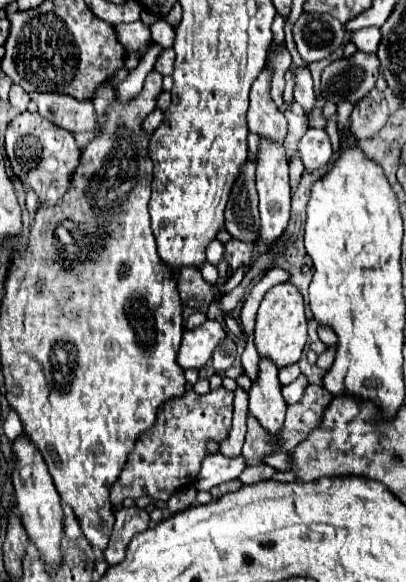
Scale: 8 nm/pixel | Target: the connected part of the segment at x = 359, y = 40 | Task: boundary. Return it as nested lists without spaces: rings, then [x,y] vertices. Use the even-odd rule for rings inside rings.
[[[363,28],[363,30],[351,32],[349,40],[361,52],[375,52],[377,46],[379,46],[379,28]]]

